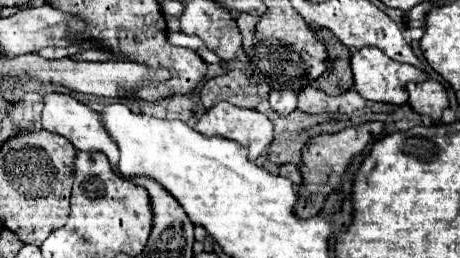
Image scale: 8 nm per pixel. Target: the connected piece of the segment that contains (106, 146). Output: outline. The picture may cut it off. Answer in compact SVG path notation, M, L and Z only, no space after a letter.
M49 92L43 96L45 106L43 106L43 116L41 116L41 124L45 130L55 132L65 136L77 150L85 150L85 152L93 152L93 150L101 150L107 154L113 170L117 172L117 160L119 160L119 150L117 144L109 138L109 134L105 132L99 114L95 114L89 106L85 106L83 102L75 100L69 94L61 94L61 92Z

